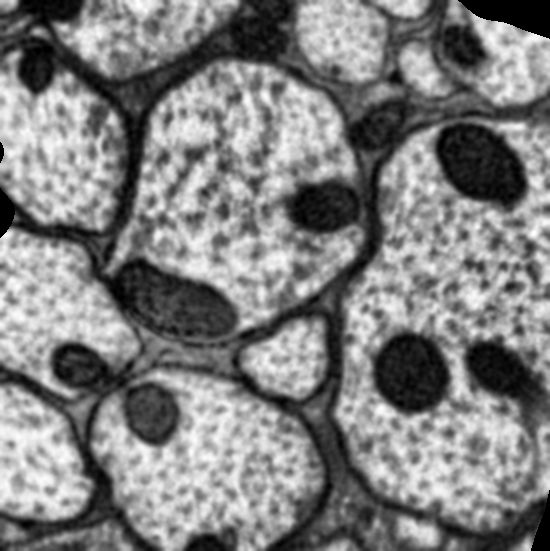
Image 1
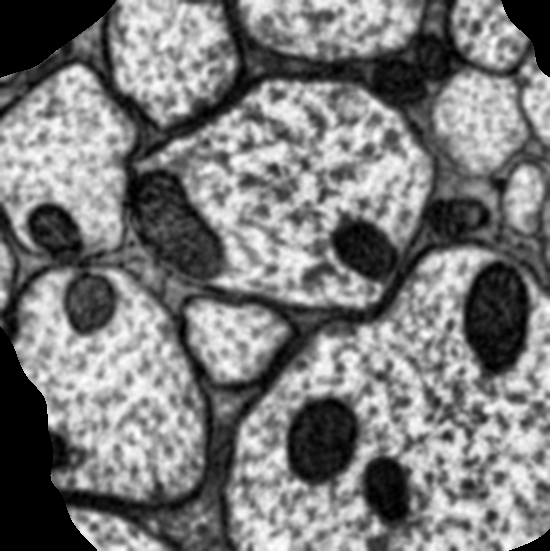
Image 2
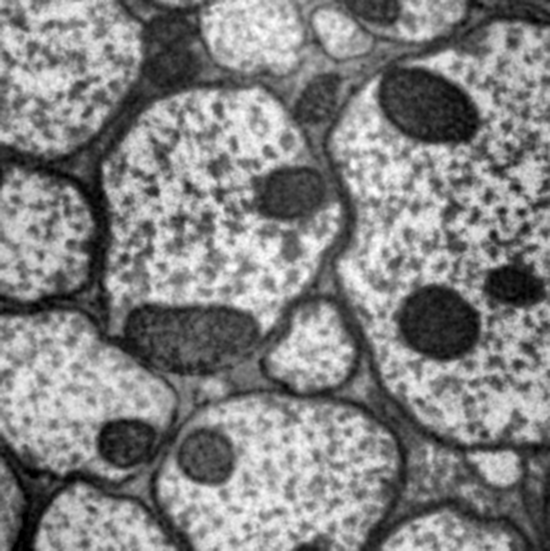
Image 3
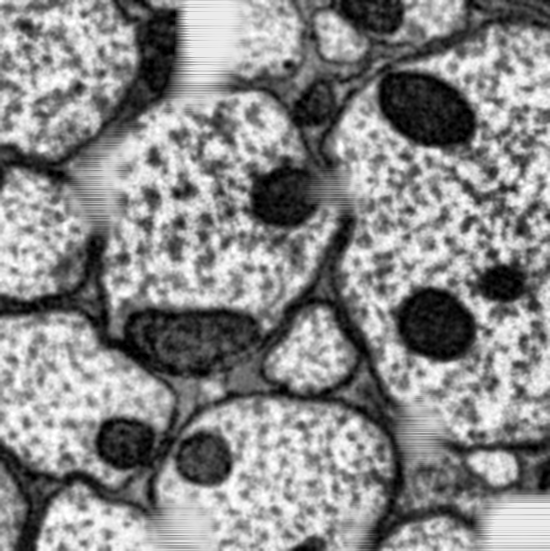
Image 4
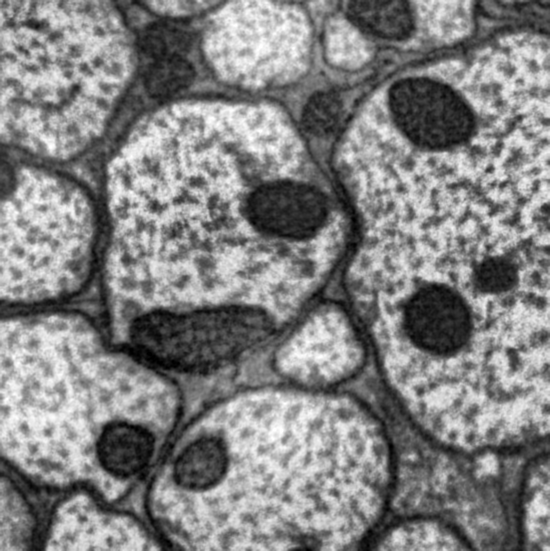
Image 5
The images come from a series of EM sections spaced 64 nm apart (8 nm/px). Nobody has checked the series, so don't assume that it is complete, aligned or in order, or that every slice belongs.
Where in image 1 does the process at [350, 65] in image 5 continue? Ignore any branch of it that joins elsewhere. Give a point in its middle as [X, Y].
[419, 70]

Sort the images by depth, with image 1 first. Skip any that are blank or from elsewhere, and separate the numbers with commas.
1, 2, 3, 4, 5

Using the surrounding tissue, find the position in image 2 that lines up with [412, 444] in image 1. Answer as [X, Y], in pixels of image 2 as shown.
[279, 505]

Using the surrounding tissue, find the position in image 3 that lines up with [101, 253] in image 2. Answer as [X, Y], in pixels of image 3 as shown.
[173, 414]

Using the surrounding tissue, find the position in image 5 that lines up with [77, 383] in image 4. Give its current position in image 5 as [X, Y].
[76, 387]

